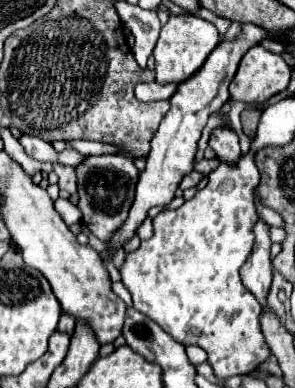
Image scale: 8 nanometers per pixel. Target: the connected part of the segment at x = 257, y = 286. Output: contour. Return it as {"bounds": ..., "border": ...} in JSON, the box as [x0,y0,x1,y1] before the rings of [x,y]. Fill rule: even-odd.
{"bounds":[240,219,272,307],"border":[[[260,219],[254,229],[254,245],[252,253],[248,255],[246,263],[240,267],[240,277],[246,289],[260,301],[264,307],[270,293],[272,283],[272,263],[270,263],[270,237],[268,237],[268,225]]]}

